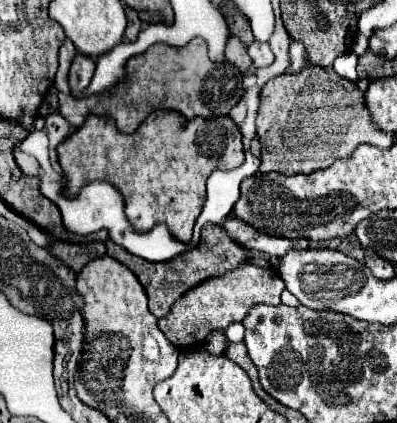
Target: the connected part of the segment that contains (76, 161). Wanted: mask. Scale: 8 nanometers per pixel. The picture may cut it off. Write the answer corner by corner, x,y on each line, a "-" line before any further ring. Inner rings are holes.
154,110
154,114
150,112
148,118
132,134
122,134
116,122
112,122
112,118
90,116
72,136
68,136
62,144
58,144
56,152
58,152
58,162
62,166
64,180
68,174
68,184
64,186
66,196
78,194
82,184
90,180
104,180
124,196
124,204
126,204
124,214
134,230
150,232
154,226
164,224
168,226
170,234
180,242
190,242
192,238
194,222
202,212
206,200
206,178
210,176
210,172
234,170
244,162
242,134
238,126
230,120
230,116
218,116
212,120
186,118
174,110
-
72,144
76,144
78,150
72,150

